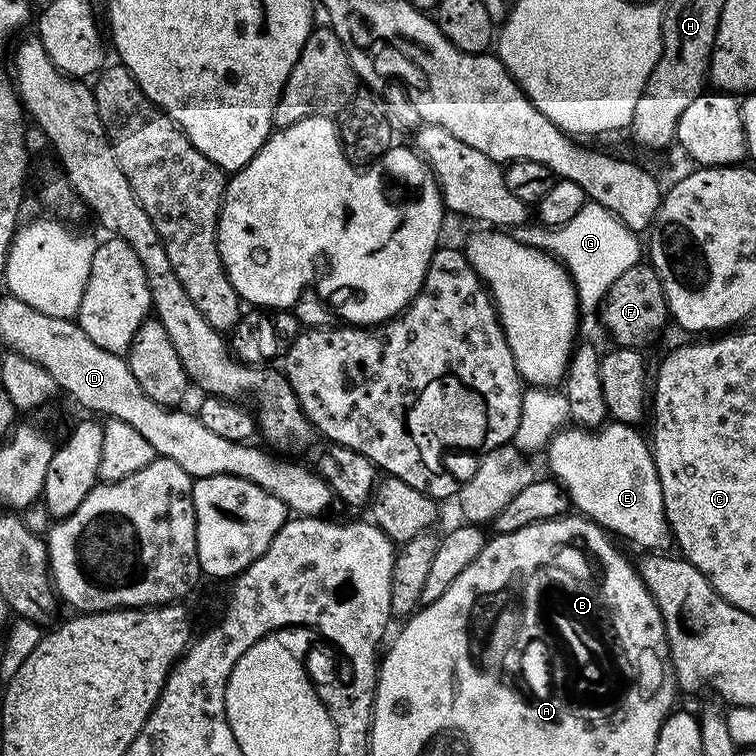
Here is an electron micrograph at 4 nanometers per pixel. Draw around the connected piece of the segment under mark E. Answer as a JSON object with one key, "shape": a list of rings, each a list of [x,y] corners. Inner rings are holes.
{"shape":[[[605,423],[603,426],[589,430],[579,426],[565,426],[557,432],[546,449],[548,468],[561,488],[568,493],[575,509],[587,519],[599,524],[605,532],[613,537],[621,536],[644,550],[664,550],[670,544],[668,515],[664,510],[662,482],[658,478],[656,463],[652,457],[651,447],[636,433],[631,424]]]}

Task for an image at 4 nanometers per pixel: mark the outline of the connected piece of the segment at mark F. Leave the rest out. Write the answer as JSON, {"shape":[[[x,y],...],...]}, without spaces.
{"shape":[[[648,262],[635,264],[630,266],[630,270],[625,270],[618,278],[618,282],[614,282],[614,286],[608,288],[608,293],[602,297],[602,304],[608,336],[617,348],[647,349],[647,344],[670,324],[662,282]]]}

